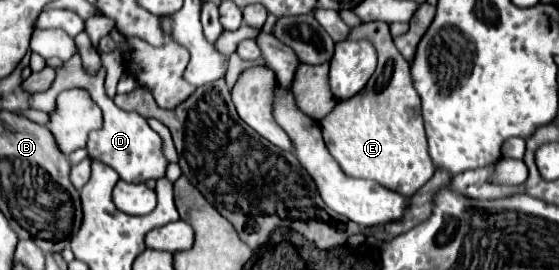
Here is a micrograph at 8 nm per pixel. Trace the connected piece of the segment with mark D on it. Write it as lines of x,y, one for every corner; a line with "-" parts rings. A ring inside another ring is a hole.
75,56
69,62
65,62
65,66
61,70
57,70
57,78
55,78
51,90
39,92
39,94
31,96
31,108
43,110
43,112
51,114
51,110
57,108
55,106
55,98
63,90
71,90
71,88
83,88
83,90
87,90
91,94
93,102
103,110
103,126
101,126
101,130
95,130
89,136
89,142
87,142
89,156
93,160
101,160
103,164
111,166
121,176
121,180
125,180
125,182
139,184
139,182
145,182
149,178
155,178
155,180
165,178
169,160
163,154
163,138
139,114
135,114
135,112
123,112
121,108
117,108
113,104
113,100
105,94
103,80
105,80
105,70
101,70
97,76
89,76
89,74
85,74
85,70
81,66
81,58

